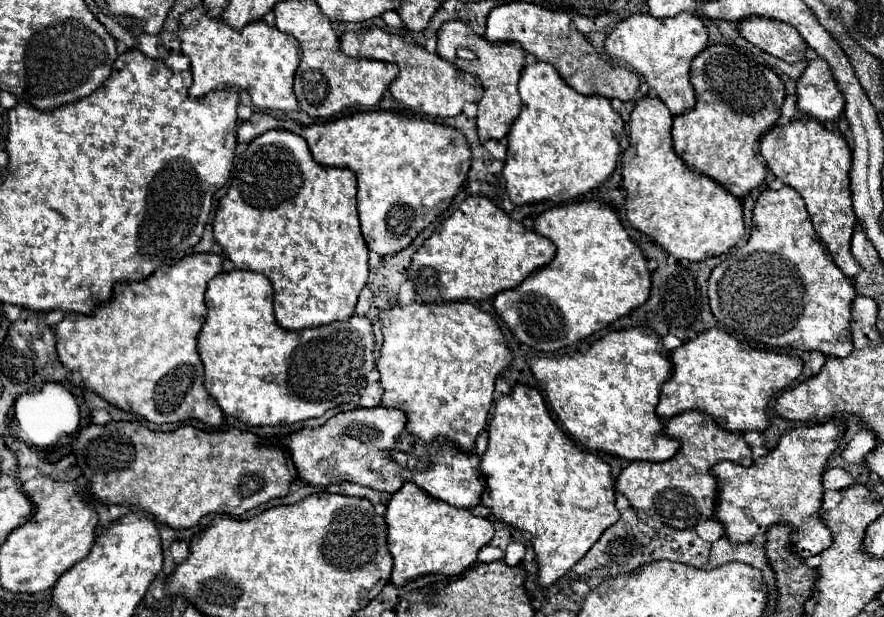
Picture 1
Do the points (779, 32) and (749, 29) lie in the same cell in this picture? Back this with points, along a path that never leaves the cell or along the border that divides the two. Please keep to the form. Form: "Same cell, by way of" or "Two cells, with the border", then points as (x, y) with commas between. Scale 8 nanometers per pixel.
Same cell, by way of (764, 31)

